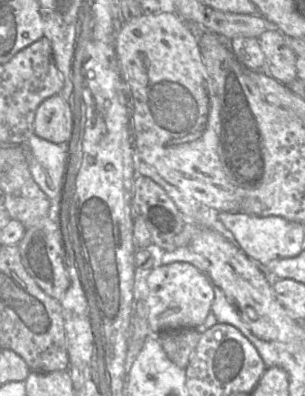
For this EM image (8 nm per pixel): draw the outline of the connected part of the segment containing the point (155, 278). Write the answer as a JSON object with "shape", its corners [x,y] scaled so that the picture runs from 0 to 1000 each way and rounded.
{"shape":[[[564,662],[502,674],[482,699],[485,818],[495,843],[587,828],[649,828],[669,816],[702,758],[702,735],[679,702],[613,662]]]}

